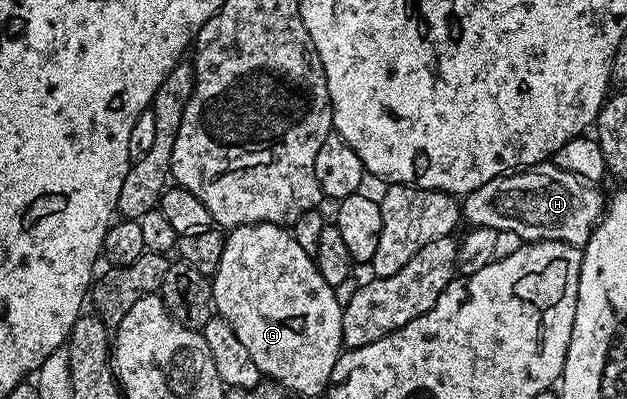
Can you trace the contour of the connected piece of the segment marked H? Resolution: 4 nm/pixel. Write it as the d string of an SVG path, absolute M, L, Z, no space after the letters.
M551 161L542 162L538 166L529 166L527 168L521 168L515 172L509 172L502 175L500 178L494 178L482 184L482 188L477 190L471 190L470 193L463 195L462 198L462 218L469 227L474 226L485 226L491 230L497 232L514 232L514 236L518 236L521 240L521 243L527 244L530 242L565 242L571 246L578 246L583 248L590 240L592 231L595 230L596 225L600 222L601 218L604 217L606 213L606 198L603 198L598 191L595 190L595 185L589 184L581 175L572 174L568 170L564 170L561 166L553 164Z

